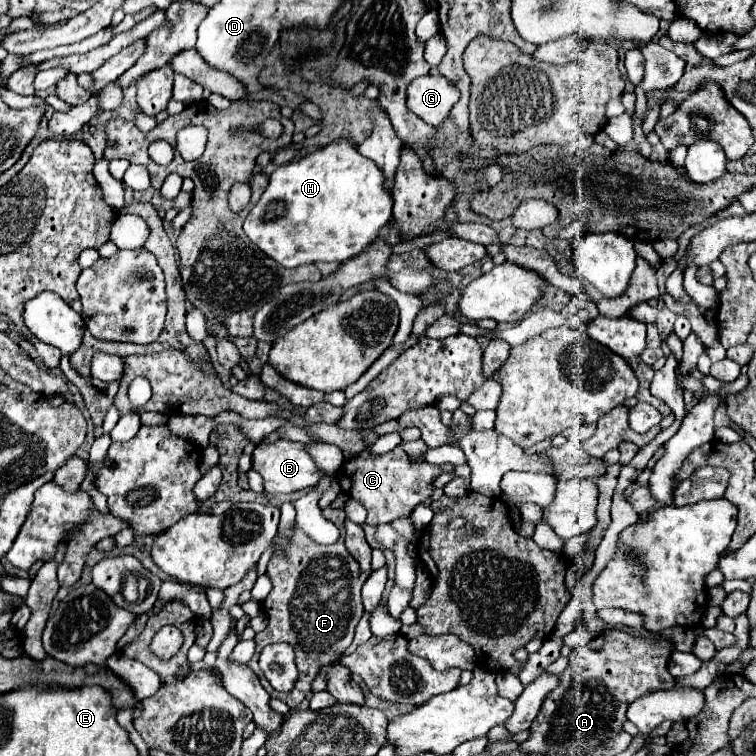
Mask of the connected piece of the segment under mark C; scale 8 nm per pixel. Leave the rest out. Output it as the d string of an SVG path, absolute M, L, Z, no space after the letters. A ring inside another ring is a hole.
M362 429L360 433L366 447L358 455L344 461L344 465L336 473L336 481L340 483L346 495L350 495L366 507L368 525L378 527L382 523L392 523L400 517L408 517L418 503L432 497L434 479L440 473L448 473L454 469L454 465L430 465L426 461L410 461L410 457L404 453L400 445L394 447L390 453L374 455L370 449L380 435L374 429Z

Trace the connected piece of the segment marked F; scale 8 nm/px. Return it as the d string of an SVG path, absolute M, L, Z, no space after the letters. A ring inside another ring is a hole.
M300 529L294 531L292 543L286 549L286 555L272 557L268 563L268 577L272 579L272 591L264 601L264 611L268 615L268 627L254 637L256 641L256 653L250 659L248 667L260 677L264 689L276 697L288 703L290 709L296 709L306 695L312 689L312 681L318 675L322 665L328 665L330 661L336 661L352 643L354 629L362 617L362 597L360 589L368 575L362 575L358 569L358 563L344 547L344 537L334 545L318 545L308 535L304 535ZM272 643L290 643L296 651L296 665L300 671L300 679L292 693L278 695L264 677L258 667L260 651L266 645Z

